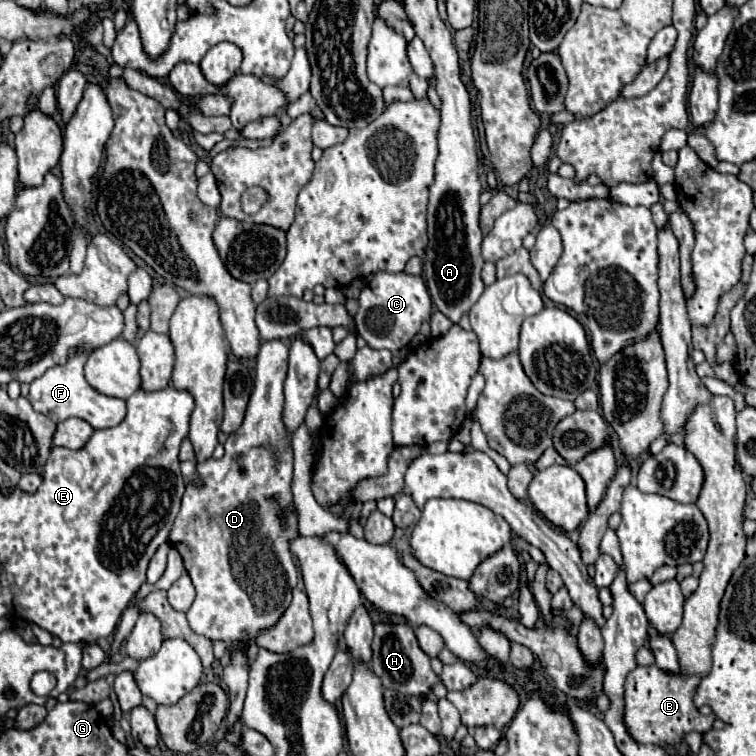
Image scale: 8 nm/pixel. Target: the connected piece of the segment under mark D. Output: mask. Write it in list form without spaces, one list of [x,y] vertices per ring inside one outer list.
[[[265,341],[257,355],[255,387],[247,405],[243,425],[225,441],[225,455],[215,461],[207,459],[197,463],[197,471],[205,481],[205,487],[187,485],[181,511],[171,529],[169,541],[181,553],[185,569],[193,579],[197,597],[187,611],[191,629],[209,639],[221,639],[225,643],[237,639],[253,639],[257,633],[277,625],[281,615],[291,603],[291,593],[297,585],[297,569],[289,551],[289,539],[297,535],[295,515],[287,517],[287,529],[283,529],[281,513],[293,505],[291,477],[293,477],[293,449],[287,429],[283,425],[283,383],[287,375],[289,347],[275,341]]]

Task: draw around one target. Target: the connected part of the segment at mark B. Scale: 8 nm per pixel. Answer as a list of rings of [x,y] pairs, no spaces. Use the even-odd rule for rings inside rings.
[[[715,397],[709,405],[699,405],[699,409],[695,409],[695,413],[689,417],[687,421],[687,429],[685,429],[685,447],[687,451],[691,451],[699,463],[703,465],[705,471],[705,483],[703,483],[703,493],[699,495],[697,507],[701,509],[701,513],[705,515],[707,523],[709,523],[709,547],[705,553],[705,569],[699,577],[699,587],[695,589],[695,593],[685,601],[685,615],[683,615],[683,623],[679,625],[679,629],[671,635],[671,641],[677,649],[677,657],[679,657],[679,671],[677,673],[669,673],[659,669],[657,665],[647,665],[647,667],[637,667],[627,675],[627,685],[625,685],[625,725],[627,731],[641,743],[655,743],[655,745],[677,745],[681,741],[685,741],[685,735],[691,731],[697,733],[705,733],[711,729],[713,725],[713,717],[705,717],[699,713],[699,709],[693,703],[695,691],[699,681],[709,673],[711,669],[711,649],[715,643],[715,633],[717,633],[717,625],[719,625],[719,607],[721,607],[721,599],[725,593],[725,587],[733,575],[733,571],[741,565],[741,561],[745,559],[745,533],[741,529],[743,523],[743,503],[745,503],[745,495],[747,495],[747,485],[745,479],[741,475],[739,469],[735,469],[735,401],[731,397]],[[715,423],[721,425],[721,431],[715,429]]]

